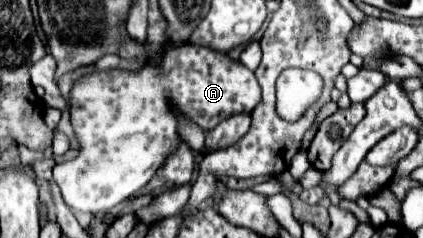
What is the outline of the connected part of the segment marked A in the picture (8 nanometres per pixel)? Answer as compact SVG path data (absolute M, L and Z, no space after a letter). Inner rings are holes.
M185 44L167 52L159 66L145 66L139 72L107 70L95 72L79 80L71 90L71 124L81 142L81 152L75 160L55 164L53 180L61 188L63 200L77 212L105 214L113 206L121 204L135 192L139 192L155 174L155 170L165 162L165 158L177 148L181 136L177 132L177 120L171 110L171 102L191 116L205 132L215 128L221 120L237 112L251 112L261 100L261 88L255 74L241 62L231 60L211 48L197 48Z

